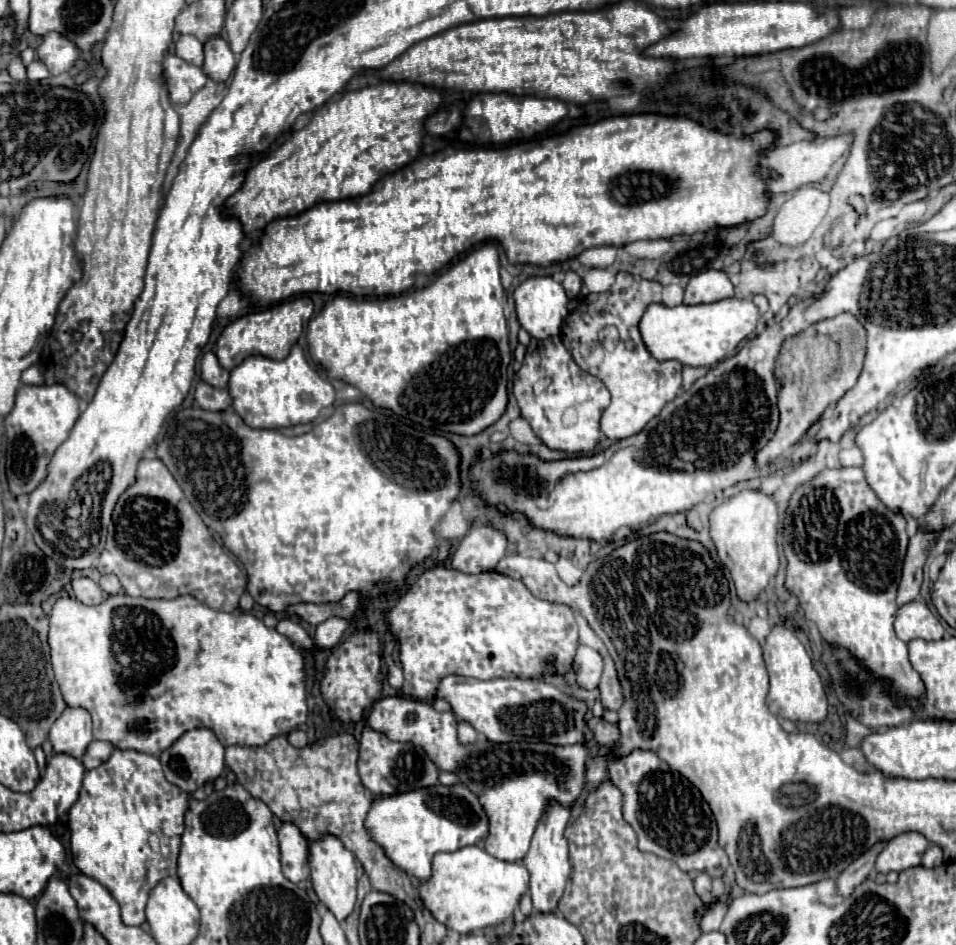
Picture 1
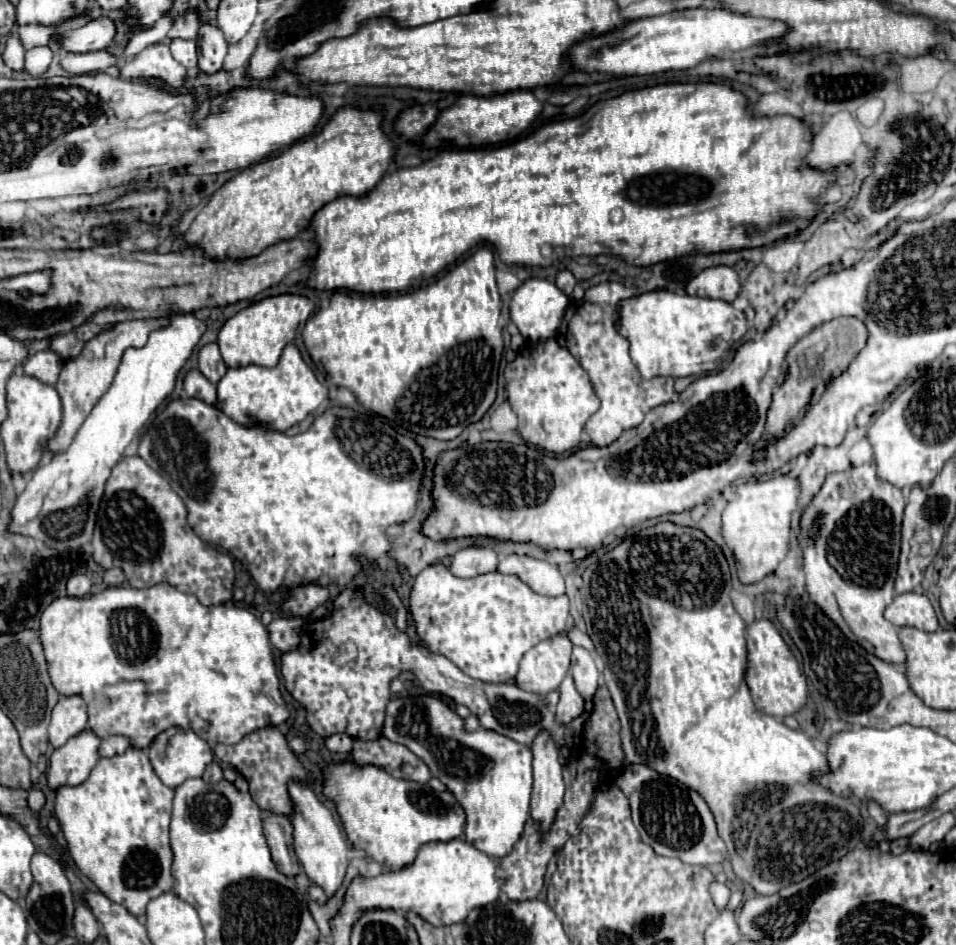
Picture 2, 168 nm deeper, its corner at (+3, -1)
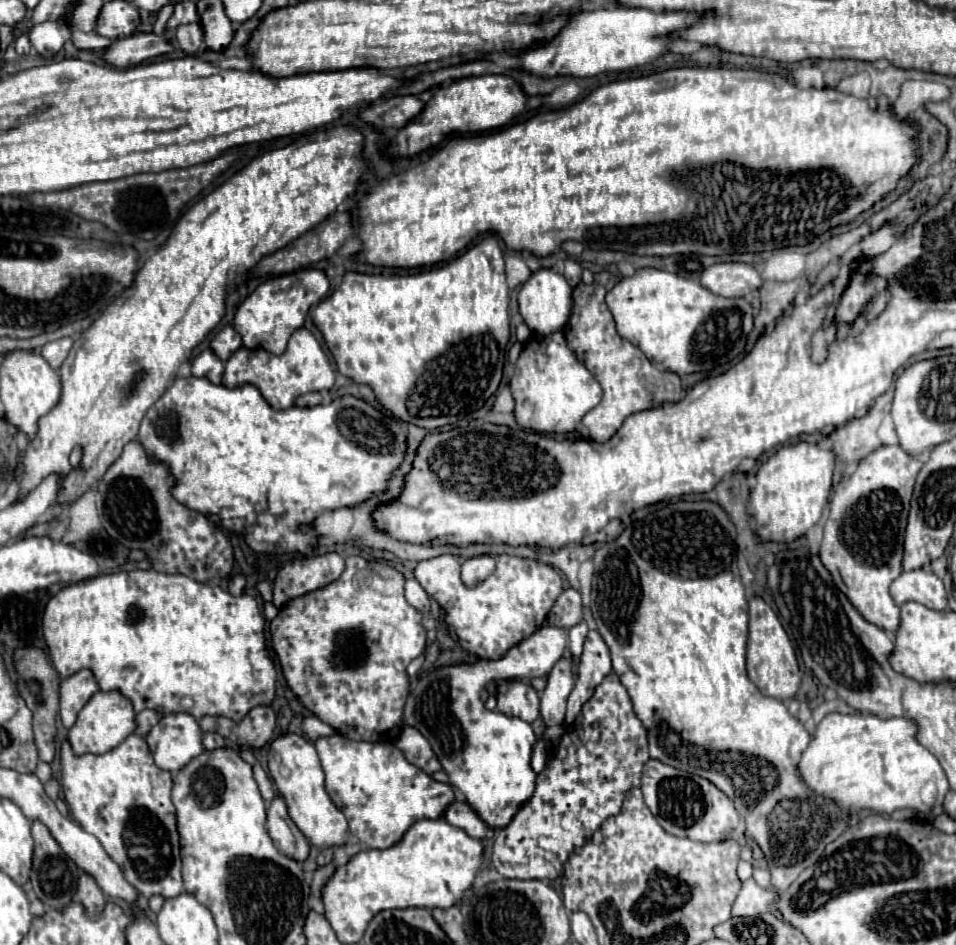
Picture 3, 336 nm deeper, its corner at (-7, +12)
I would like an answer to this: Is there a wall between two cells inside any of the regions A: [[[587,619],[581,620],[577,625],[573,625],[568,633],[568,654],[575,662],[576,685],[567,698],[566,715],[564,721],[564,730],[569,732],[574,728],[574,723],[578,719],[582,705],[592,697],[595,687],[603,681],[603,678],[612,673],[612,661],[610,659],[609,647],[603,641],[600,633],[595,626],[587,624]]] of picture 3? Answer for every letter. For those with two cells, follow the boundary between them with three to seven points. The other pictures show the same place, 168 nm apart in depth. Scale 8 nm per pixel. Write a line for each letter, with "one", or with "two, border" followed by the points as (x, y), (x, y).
A: two, border (589, 625), (582, 642), (582, 650), (579, 653), (577, 663)

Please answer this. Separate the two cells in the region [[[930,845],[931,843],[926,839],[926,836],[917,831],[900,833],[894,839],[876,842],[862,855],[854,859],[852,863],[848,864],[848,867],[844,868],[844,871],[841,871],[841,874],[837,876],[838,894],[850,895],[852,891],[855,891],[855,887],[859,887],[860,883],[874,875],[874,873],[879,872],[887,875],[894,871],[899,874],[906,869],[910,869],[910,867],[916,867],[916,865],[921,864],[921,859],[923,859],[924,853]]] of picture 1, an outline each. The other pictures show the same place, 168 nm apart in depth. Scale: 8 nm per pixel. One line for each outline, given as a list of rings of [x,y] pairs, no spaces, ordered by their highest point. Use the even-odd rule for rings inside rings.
[[[917,831],[900,833],[889,839],[888,845],[880,852],[875,862],[875,873],[901,873],[910,867],[921,864],[924,853],[931,843]]]
[[[881,840],[876,842],[872,847],[864,851],[862,855],[854,859],[848,867],[841,871],[837,876],[838,894],[848,896],[855,891],[855,887],[859,887],[860,883],[875,873],[875,862],[880,852],[888,845],[889,840]]]

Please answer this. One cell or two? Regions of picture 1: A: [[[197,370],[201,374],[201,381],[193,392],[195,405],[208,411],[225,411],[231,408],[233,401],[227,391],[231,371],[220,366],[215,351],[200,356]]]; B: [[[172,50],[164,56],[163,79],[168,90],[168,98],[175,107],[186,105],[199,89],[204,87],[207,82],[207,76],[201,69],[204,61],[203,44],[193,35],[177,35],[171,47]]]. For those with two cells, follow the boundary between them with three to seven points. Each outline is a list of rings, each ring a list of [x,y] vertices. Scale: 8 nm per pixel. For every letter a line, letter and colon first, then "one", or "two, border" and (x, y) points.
A: two, border (201, 380), (214, 386), (226, 388)
B: two, border (171, 50), (183, 60), (200, 68)

